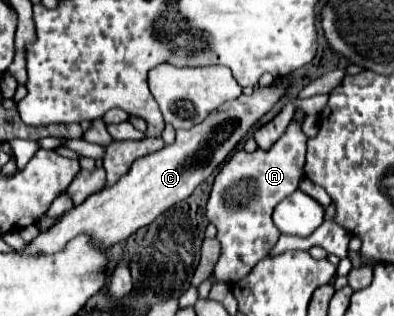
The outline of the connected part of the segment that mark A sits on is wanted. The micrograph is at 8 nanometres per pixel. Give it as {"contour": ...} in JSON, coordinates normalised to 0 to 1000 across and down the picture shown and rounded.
{"contour":[[[744,373],[728,418],[678,481],[596,481],[546,563],[536,627],[525,639],[525,690],[556,728],[551,759],[561,766],[561,810],[546,835],[546,880],[571,899],[622,880],[652,829],[683,810],[713,747],[688,677],[718,627],[754,601],[759,570],[769,563],[779,430],[764,411],[764,386],[769,373]]]}

